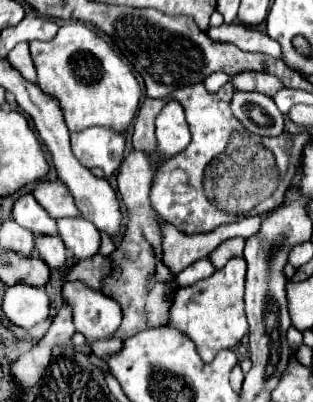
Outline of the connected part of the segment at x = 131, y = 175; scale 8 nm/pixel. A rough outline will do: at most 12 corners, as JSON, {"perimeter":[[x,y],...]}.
{"perimeter":[[152,160],[118,170],[130,214],[104,294],[120,302],[116,338],[168,322],[176,282],[160,262]]}

